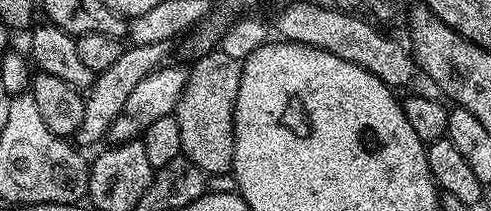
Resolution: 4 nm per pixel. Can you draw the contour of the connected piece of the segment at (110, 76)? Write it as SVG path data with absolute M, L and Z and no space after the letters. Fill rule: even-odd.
M166 41L149 43L148 45L132 44L130 47L124 48L123 54L117 59L117 63L113 63L113 67L101 71L91 81L85 93L83 125L77 132L80 146L88 147L87 145L93 144L94 141L108 136L113 119L125 107L125 99L129 97L133 87L137 87L137 83L141 83L141 79L145 79L145 75L149 75L164 64L165 58L163 56L166 55L167 48L169 45Z

